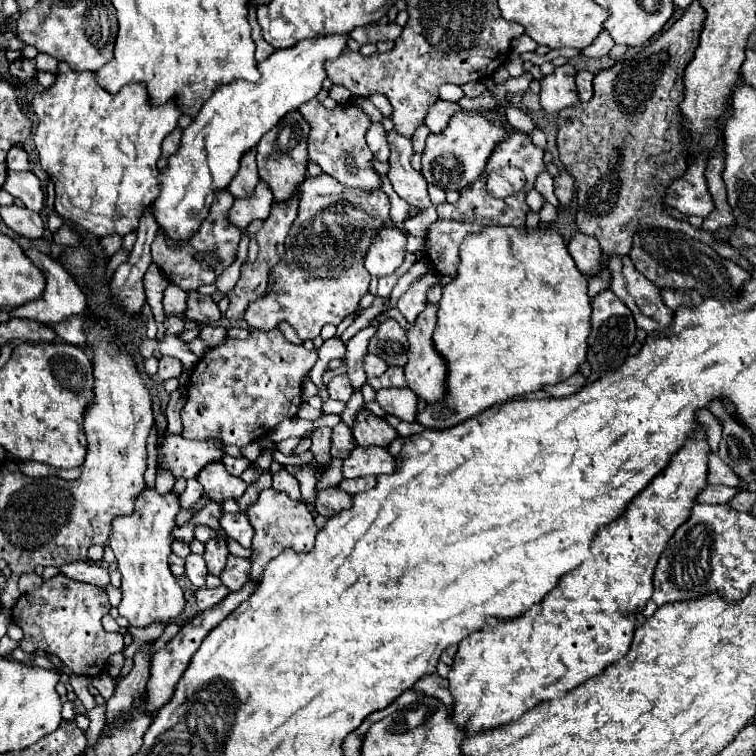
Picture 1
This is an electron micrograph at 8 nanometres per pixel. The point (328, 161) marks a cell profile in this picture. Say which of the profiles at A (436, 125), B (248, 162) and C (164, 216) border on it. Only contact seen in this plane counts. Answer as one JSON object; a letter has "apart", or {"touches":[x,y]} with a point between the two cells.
{"A":"apart","B":"apart","C":{"touches":[306,102]}}

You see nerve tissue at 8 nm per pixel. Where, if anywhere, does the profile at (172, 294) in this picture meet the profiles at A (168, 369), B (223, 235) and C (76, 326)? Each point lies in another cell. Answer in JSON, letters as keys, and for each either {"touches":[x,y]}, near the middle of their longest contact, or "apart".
{"A":"apart","B":{"touches":[178,286]},"C":"apart"}

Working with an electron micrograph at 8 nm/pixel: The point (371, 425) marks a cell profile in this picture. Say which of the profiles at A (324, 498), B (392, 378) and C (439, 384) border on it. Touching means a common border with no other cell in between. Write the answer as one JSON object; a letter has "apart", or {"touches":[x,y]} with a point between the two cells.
{"A":"apart","B":"apart","C":"apart"}

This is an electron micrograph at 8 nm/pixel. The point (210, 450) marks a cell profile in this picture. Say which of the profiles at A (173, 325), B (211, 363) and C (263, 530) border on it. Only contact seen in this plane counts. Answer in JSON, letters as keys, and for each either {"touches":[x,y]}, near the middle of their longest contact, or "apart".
{"A":"apart","B":{"touches":[203,439]},"C":"apart"}

